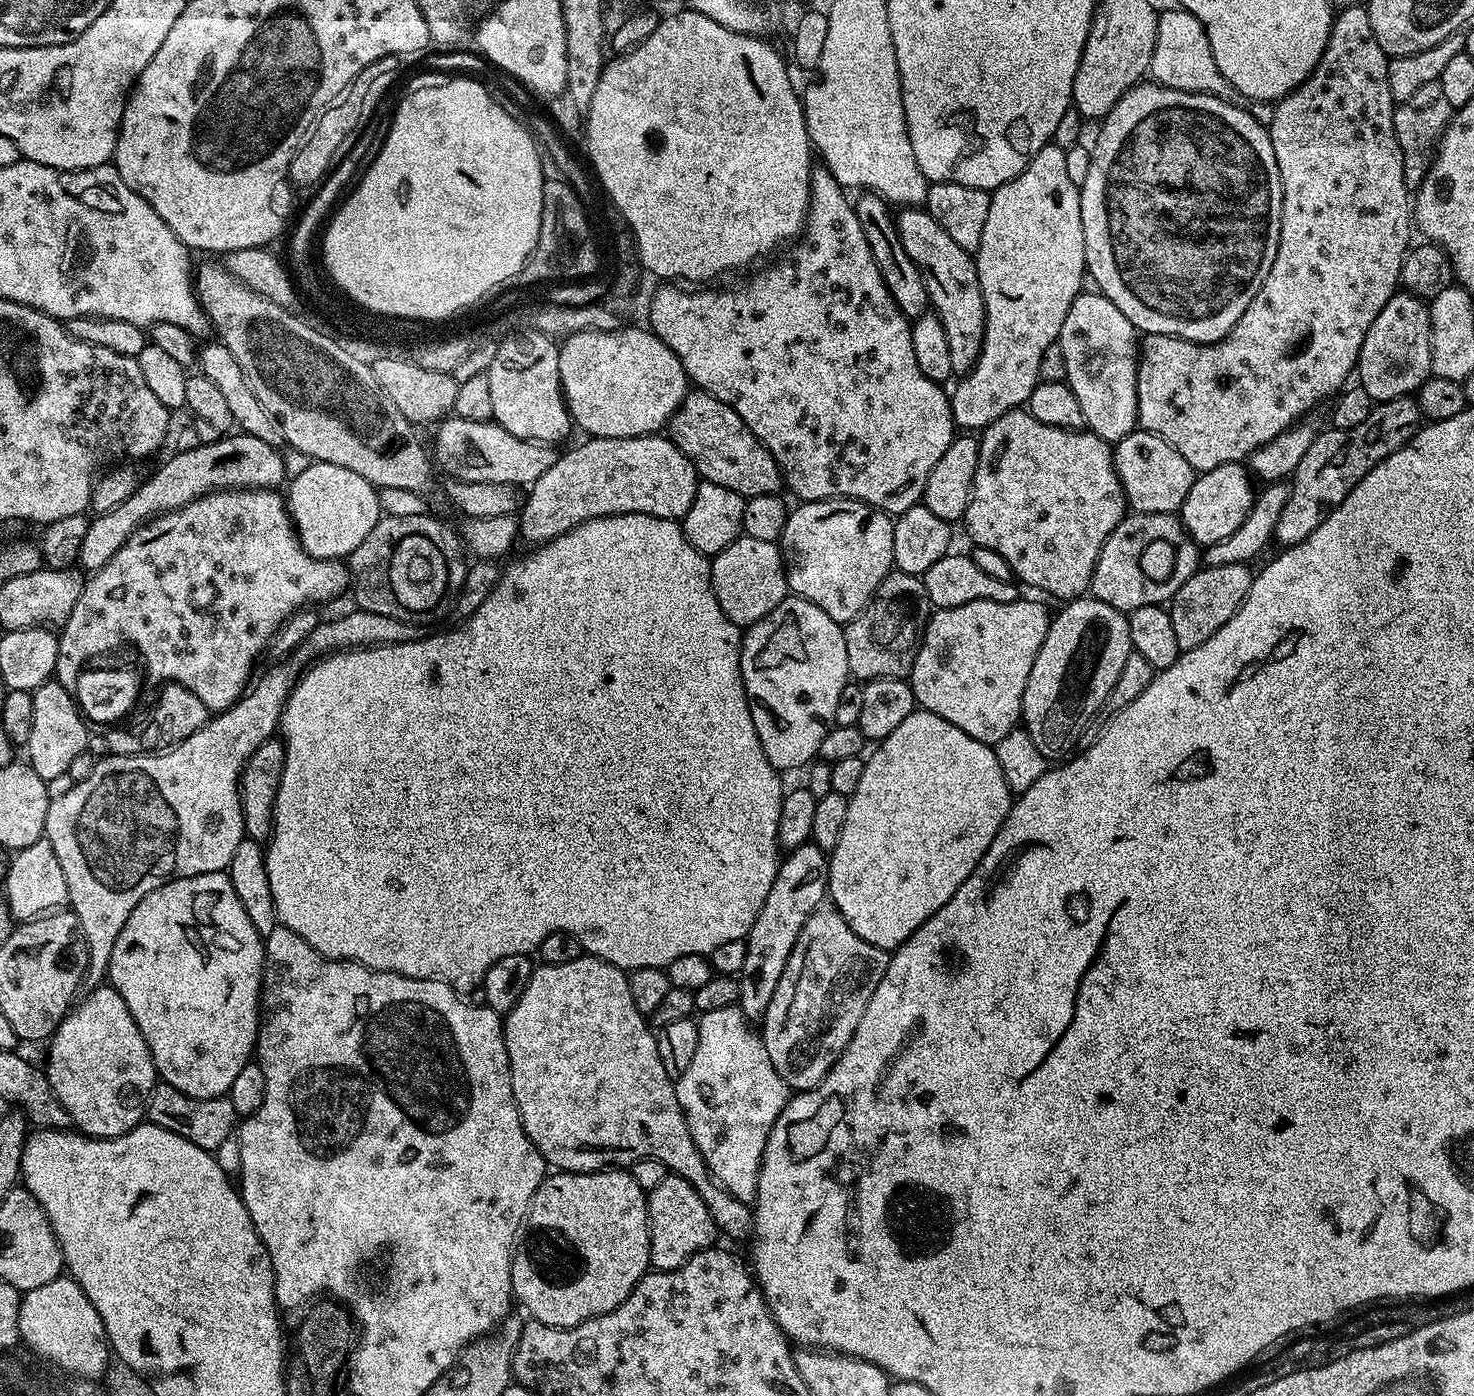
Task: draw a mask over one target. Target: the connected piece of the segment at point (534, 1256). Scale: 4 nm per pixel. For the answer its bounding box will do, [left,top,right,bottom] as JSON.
[512,1170,650,1328]

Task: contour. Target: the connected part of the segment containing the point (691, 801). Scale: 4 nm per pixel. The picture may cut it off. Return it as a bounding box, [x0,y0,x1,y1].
[264,512,782,994]

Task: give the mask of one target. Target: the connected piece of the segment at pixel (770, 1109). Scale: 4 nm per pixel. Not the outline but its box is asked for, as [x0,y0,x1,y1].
[675,1007,790,1201]

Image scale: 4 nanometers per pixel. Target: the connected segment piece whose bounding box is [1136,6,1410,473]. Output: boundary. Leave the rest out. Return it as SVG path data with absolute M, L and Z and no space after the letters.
M1364 6L1355 8L1341 8L1335 13L1332 21L1332 33L1328 36L1328 44L1316 64L1312 75L1307 76L1294 91L1289 92L1283 100L1275 105L1276 113L1272 116L1272 129L1268 136L1272 139L1272 154L1276 158L1276 170L1280 174L1280 184L1284 187L1284 194L1280 198L1280 233L1278 239L1282 242L1282 248L1274 248L1274 264L1268 274L1259 281L1260 289L1251 293L1250 299L1245 303L1244 312L1238 318L1238 322L1232 327L1227 336L1211 344L1197 344L1194 340L1179 340L1176 336L1163 336L1162 334L1148 334L1139 341L1138 363L1136 365L1136 419L1139 427L1145 432L1154 432L1162 437L1190 466L1197 472L1209 472L1211 469L1223 464L1235 463L1240 458L1240 436L1252 436L1250 432L1250 406L1246 404L1250 382L1246 380L1246 368L1248 360L1254 362L1256 348L1270 350L1272 346L1282 346L1306 330L1316 332L1320 342L1328 346L1328 350L1334 352L1334 358L1338 364L1344 364L1344 368L1357 367L1360 359L1360 347L1366 338L1366 330L1374 322L1386 306L1386 302L1397 291L1400 280L1400 268L1403 266L1404 257L1409 251L1408 224L1410 228L1410 196L1404 186L1404 163L1400 161L1400 154L1396 147L1396 137L1392 135L1392 113L1394 101L1392 91L1388 88L1389 61L1375 40L1371 37L1372 31L1368 25L1368 9Z

